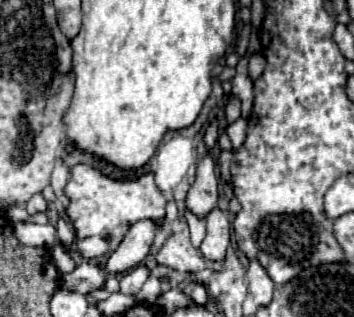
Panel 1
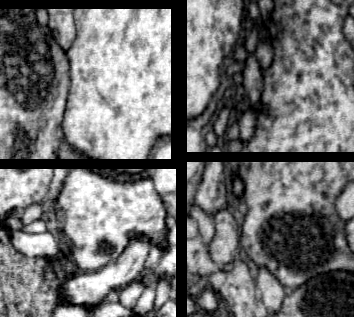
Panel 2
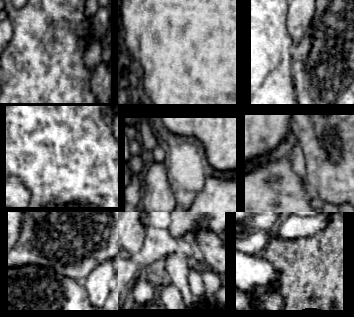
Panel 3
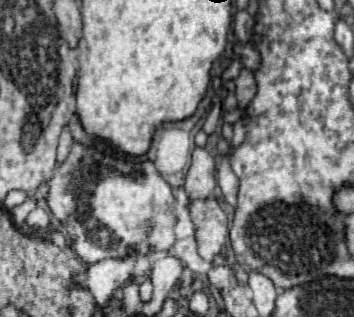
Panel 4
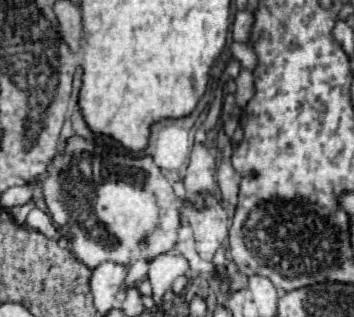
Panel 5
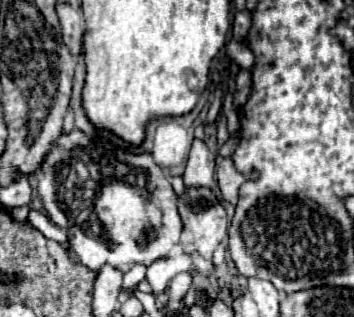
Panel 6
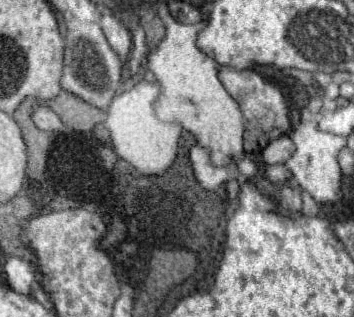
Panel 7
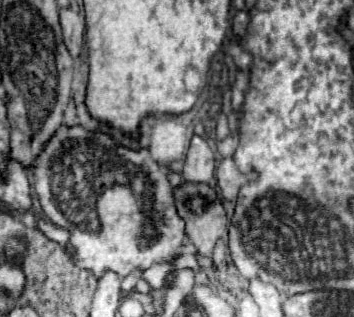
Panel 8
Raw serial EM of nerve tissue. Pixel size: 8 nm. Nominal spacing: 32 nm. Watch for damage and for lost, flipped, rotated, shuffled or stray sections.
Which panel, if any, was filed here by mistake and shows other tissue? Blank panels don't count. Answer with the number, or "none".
7

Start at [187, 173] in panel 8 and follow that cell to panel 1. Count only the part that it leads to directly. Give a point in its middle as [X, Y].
[202, 197]

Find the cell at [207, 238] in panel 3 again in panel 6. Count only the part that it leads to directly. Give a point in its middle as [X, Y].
[107, 287]

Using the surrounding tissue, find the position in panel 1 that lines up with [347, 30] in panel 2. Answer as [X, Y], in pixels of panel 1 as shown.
[337, 37]

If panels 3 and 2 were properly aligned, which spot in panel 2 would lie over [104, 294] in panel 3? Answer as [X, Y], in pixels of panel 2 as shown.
[266, 304]

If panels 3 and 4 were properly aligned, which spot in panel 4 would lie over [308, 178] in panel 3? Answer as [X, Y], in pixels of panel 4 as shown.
[53, 169]

